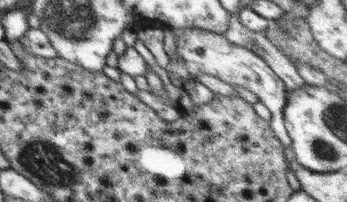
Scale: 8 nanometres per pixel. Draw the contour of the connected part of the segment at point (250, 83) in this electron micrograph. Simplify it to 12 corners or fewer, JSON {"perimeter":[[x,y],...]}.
{"perimeter":[[183,28],[162,66],[175,79],[205,72],[245,87],[271,112],[273,133],[291,147],[288,90],[252,50],[223,34]]}

